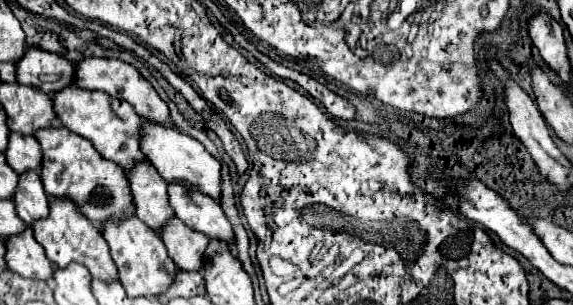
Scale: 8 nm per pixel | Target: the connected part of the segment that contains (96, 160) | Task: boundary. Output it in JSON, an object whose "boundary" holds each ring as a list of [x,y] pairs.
{"boundary":[[[65,127],[41,129],[35,133],[35,137],[43,149],[41,181],[49,197],[73,201],[81,215],[93,223],[121,223],[135,215],[127,173],[117,167],[117,163],[103,159],[87,139],[71,133]]]}

